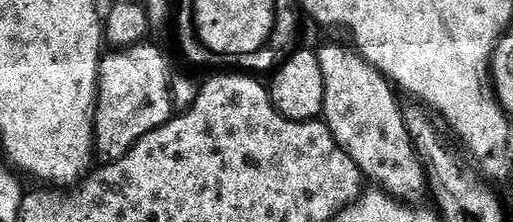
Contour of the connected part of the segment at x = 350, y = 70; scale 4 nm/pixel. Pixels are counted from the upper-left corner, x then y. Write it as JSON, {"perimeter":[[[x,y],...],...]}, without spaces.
{"perimeter":[[[322,46],[316,50],[320,72],[324,72],[321,117],[326,127],[363,175],[378,185],[375,187],[394,196],[411,194],[418,198],[422,193],[425,195],[428,190],[426,170],[418,159],[414,141],[410,139],[406,114],[398,107],[399,95],[395,87],[377,68],[363,62],[361,53],[347,46]]]}

